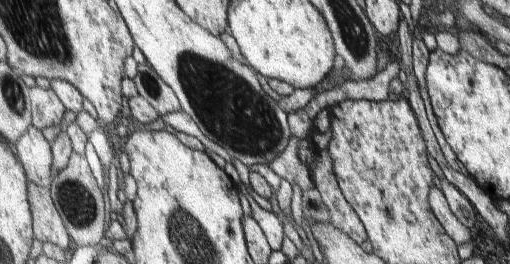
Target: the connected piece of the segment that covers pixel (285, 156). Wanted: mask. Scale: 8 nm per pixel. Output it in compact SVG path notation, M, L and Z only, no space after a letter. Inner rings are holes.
M293 137L288 149L283 154L278 154L278 157L267 166L291 185L297 184L301 191L313 191L313 188L316 188L313 171L309 170L307 164L299 158L299 144L301 139Z

